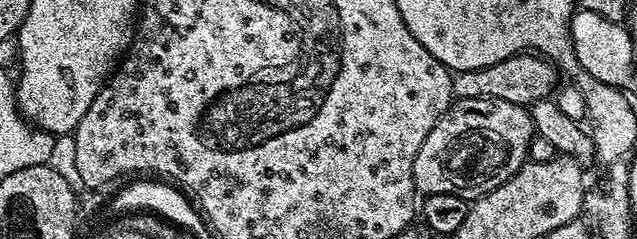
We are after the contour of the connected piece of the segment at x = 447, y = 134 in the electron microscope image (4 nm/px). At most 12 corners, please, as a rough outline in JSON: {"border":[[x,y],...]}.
{"border":[[462,98],[414,159],[420,195],[471,203],[530,157],[532,116]]}

